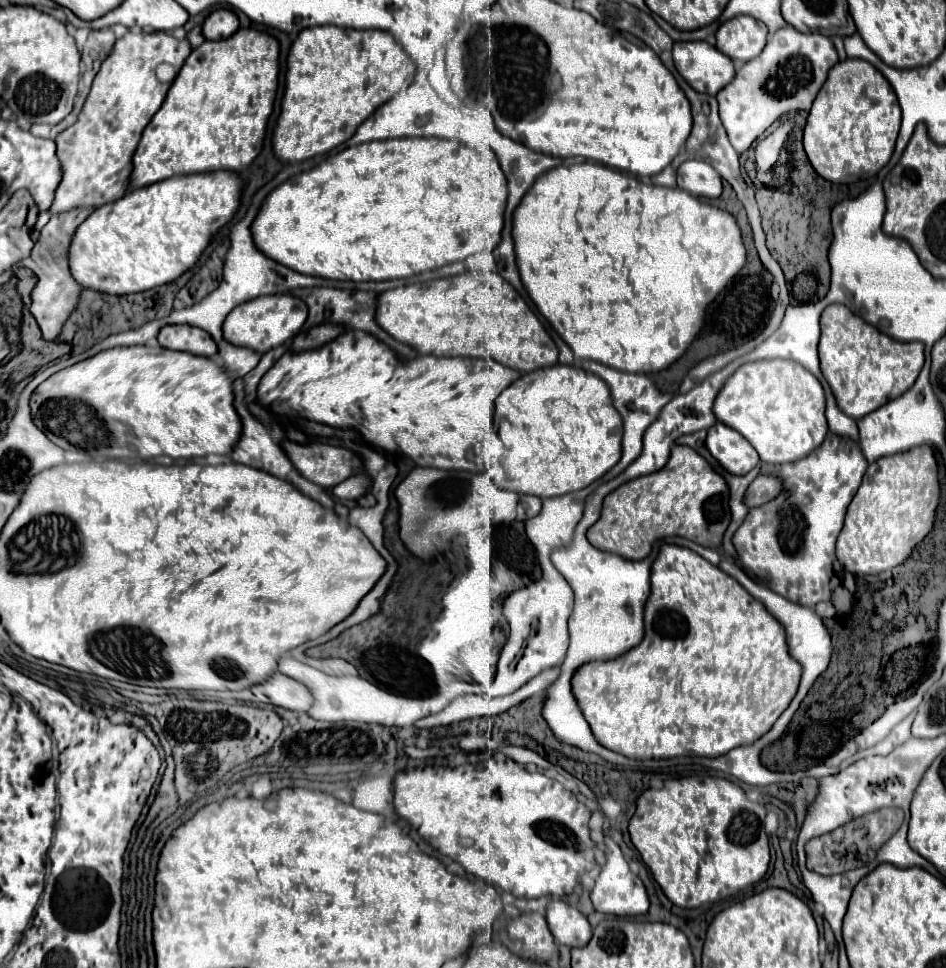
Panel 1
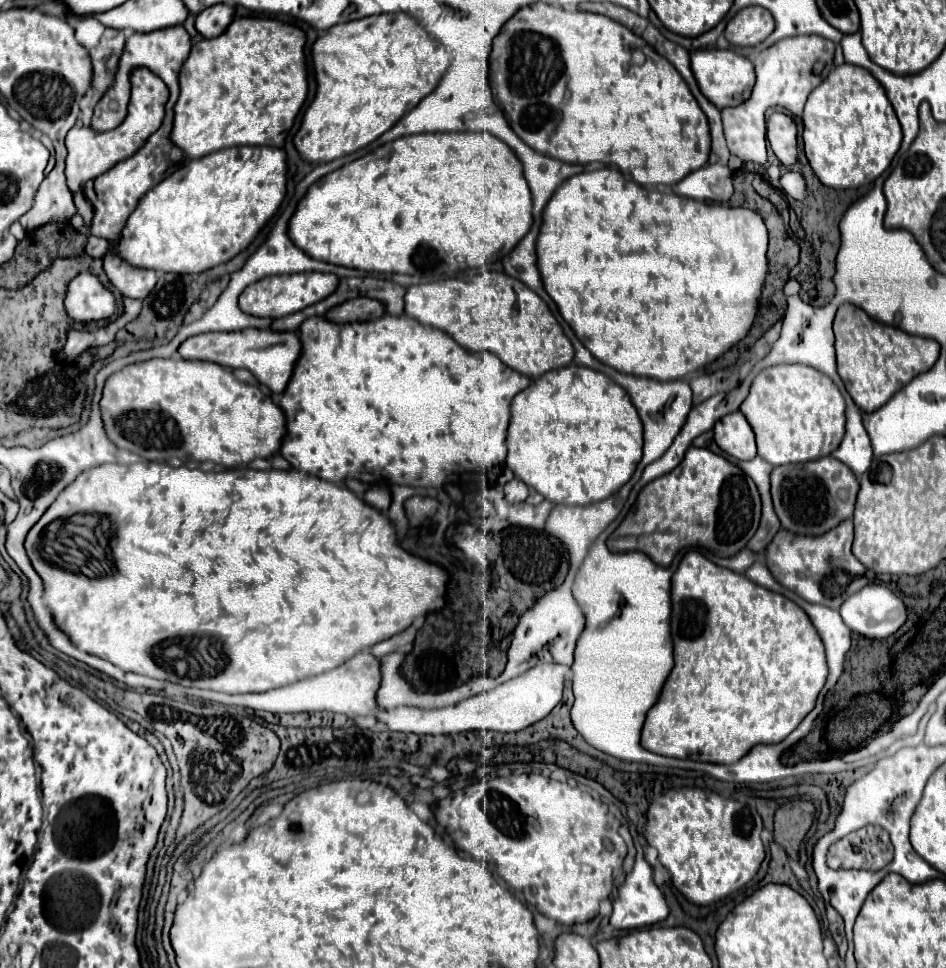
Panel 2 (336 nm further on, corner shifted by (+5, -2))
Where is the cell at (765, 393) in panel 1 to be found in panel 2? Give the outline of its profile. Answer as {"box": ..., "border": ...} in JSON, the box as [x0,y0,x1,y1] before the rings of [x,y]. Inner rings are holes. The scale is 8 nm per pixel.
{"box":[740,364,844,466],"border":[[[802,364],[770,366],[756,374],[740,412],[752,426],[758,456],[772,466],[802,464],[830,456],[844,436],[844,398],[822,372]]]}

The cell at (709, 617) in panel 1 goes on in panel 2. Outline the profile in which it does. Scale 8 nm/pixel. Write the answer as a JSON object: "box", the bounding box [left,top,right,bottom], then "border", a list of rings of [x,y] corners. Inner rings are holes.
{"box":[642,550,828,764],"border":[[[690,550],[684,554],[680,560],[674,576],[672,576],[672,616],[670,616],[670,636],[674,644],[674,668],[668,674],[662,692],[658,696],[658,702],[648,710],[646,722],[642,728],[642,748],[660,754],[660,756],[672,756],[672,758],[690,758],[690,760],[700,760],[700,762],[714,762],[714,764],[732,764],[738,758],[742,758],[752,746],[756,744],[774,744],[782,742],[798,724],[800,720],[814,708],[816,696],[824,686],[824,680],[828,676],[828,666],[826,666],[826,654],[824,654],[824,644],[808,620],[808,616],[788,598],[782,594],[770,592],[762,586],[756,586],[750,582],[744,574],[732,572],[728,568],[716,566],[708,558],[704,558],[698,550]]]}

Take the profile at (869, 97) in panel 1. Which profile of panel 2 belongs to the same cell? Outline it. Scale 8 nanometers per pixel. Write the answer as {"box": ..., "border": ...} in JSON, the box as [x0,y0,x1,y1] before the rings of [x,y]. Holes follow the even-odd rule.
{"box":[804,66,902,188],"border":[[[836,66],[808,96],[804,114],[804,152],[828,188],[860,188],[872,184],[892,162],[902,142],[902,128],[882,84],[862,66]]]}

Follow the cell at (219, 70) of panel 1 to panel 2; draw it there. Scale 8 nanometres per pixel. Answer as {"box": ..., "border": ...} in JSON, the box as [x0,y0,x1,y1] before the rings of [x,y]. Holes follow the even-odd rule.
{"box":[170,16,308,160],"border":[[[246,16],[236,18],[224,34],[196,42],[180,70],[180,96],[174,106],[174,126],[170,132],[172,144],[190,160],[230,146],[280,148],[308,92],[304,40],[304,32],[296,26],[274,18]]]}

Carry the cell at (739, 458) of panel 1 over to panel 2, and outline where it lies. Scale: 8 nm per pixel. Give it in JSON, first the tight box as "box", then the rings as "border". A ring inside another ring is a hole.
{"box":[714,412,756,460],"border":[[[732,412],[716,422],[714,440],[726,454],[738,460],[752,460],[756,456],[754,432],[740,412]]]}

